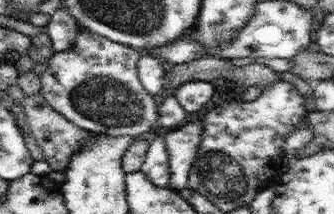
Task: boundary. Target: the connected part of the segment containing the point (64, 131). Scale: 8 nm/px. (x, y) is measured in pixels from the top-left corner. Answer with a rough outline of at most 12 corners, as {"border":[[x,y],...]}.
{"border":[[41,92],[21,105],[53,171],[64,171],[91,132],[69,122]]}

